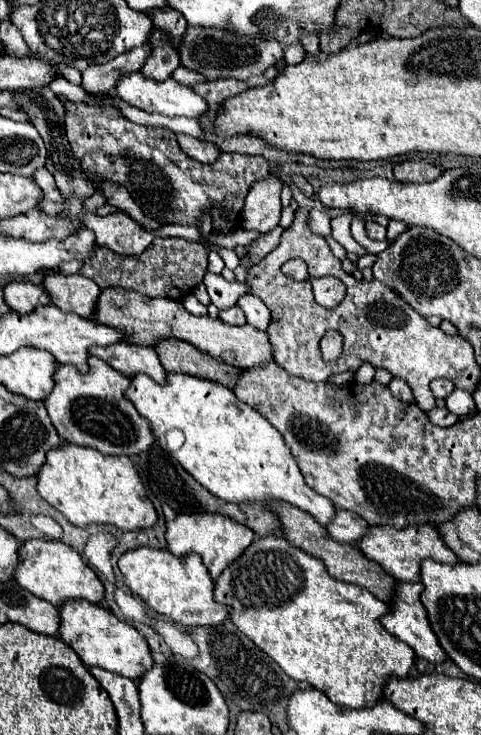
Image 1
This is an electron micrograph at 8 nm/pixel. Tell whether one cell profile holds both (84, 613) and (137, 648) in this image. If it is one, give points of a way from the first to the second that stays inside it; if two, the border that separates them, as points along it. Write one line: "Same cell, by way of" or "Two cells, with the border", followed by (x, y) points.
Same cell, by way of (106, 642)

